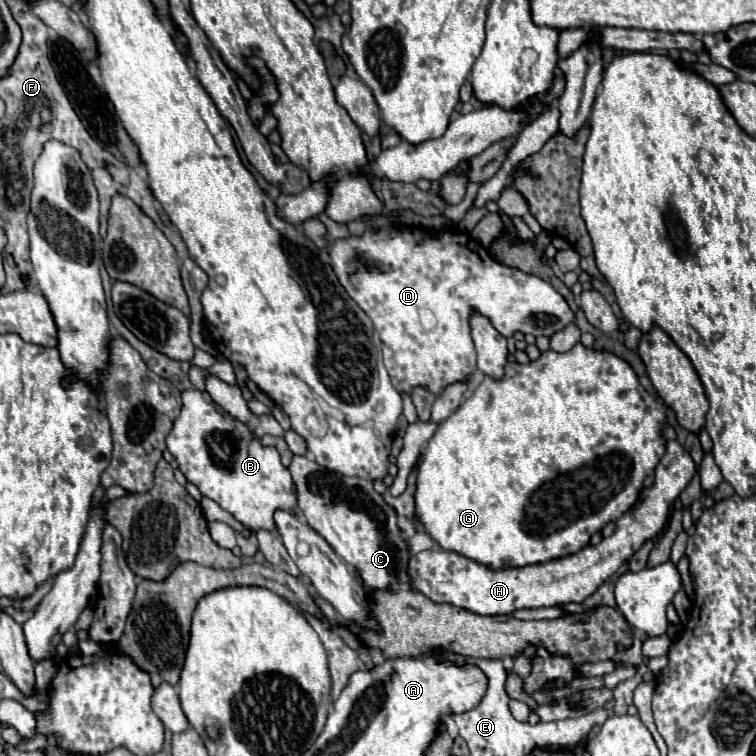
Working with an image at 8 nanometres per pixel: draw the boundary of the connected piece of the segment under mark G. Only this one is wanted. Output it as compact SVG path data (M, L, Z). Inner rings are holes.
M576 343L566 353L548 349L536 361L530 361L526 365L516 361L506 363L502 379L486 375L474 393L438 425L434 437L428 441L418 465L416 519L422 521L426 531L432 535L432 539L438 541L442 549L460 551L460 555L468 555L468 559L476 559L478 563L488 563L488 567L524 567L572 555L588 545L592 533L600 531L606 523L620 519L638 501L644 479L654 473L660 457L666 451L666 439L662 437L666 425L666 405L642 387L638 375L624 359L616 357L610 351L594 351L582 343Z

